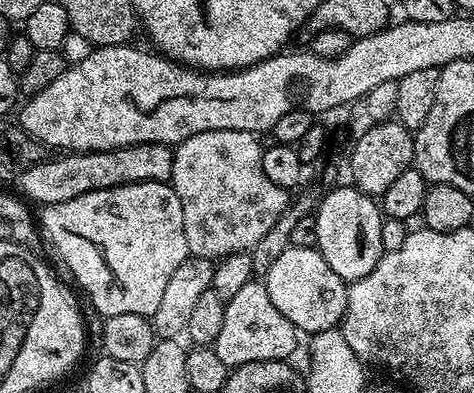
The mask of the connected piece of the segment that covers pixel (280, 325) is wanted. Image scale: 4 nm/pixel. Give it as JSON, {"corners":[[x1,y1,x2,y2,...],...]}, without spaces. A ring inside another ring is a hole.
{"corners":[[254,280,243,284,243,288,239,288,239,292,235,292,235,296,226,301,223,324,212,348,219,360,231,368,263,360,280,362,292,359,297,337,297,327,291,324,291,320,287,320,287,316,283,316,283,312,279,312,279,308,275,308,275,304,271,304,271,296,264,281]]}

